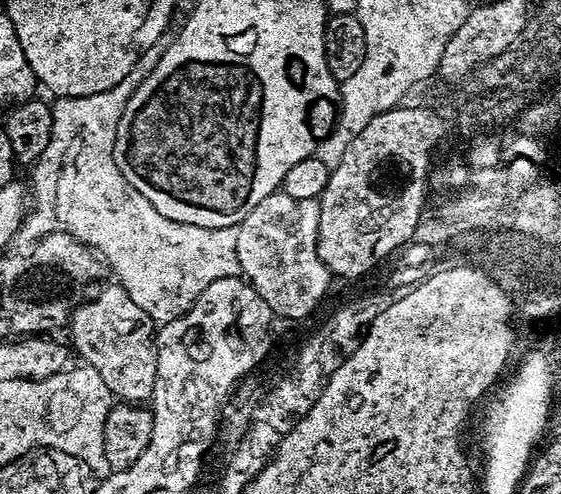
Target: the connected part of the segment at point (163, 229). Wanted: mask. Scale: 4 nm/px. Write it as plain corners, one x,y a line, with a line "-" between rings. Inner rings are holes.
171,31
164,32
154,46
142,50
138,62
118,86
98,94
62,96
52,104
50,146
31,165
30,211
22,225
29,241
51,232
68,232
99,253
107,267
109,264
116,271
115,279
156,326
174,322
174,318
190,311
210,282
241,275
236,228
190,226
158,214
126,182
116,165
114,142
122,110
134,90
158,66
172,37

